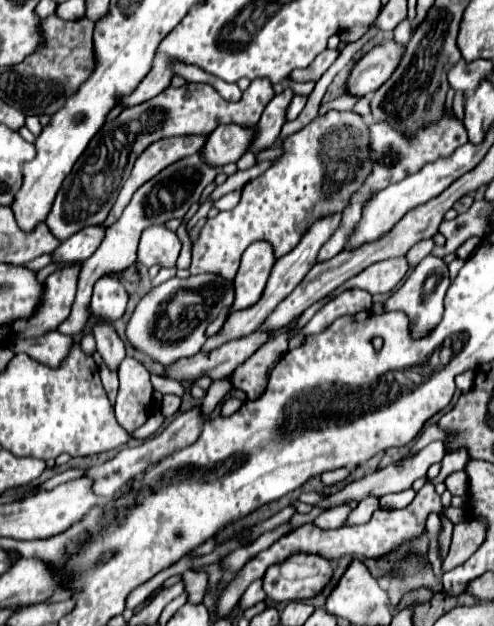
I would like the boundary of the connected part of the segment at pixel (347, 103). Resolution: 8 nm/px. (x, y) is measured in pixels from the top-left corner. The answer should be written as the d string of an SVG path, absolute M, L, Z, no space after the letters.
M344 95L339 97L329 103L323 104L320 106L318 114L325 114L328 110L335 109L339 111L348 111L352 110L355 104L358 102L360 97Z

